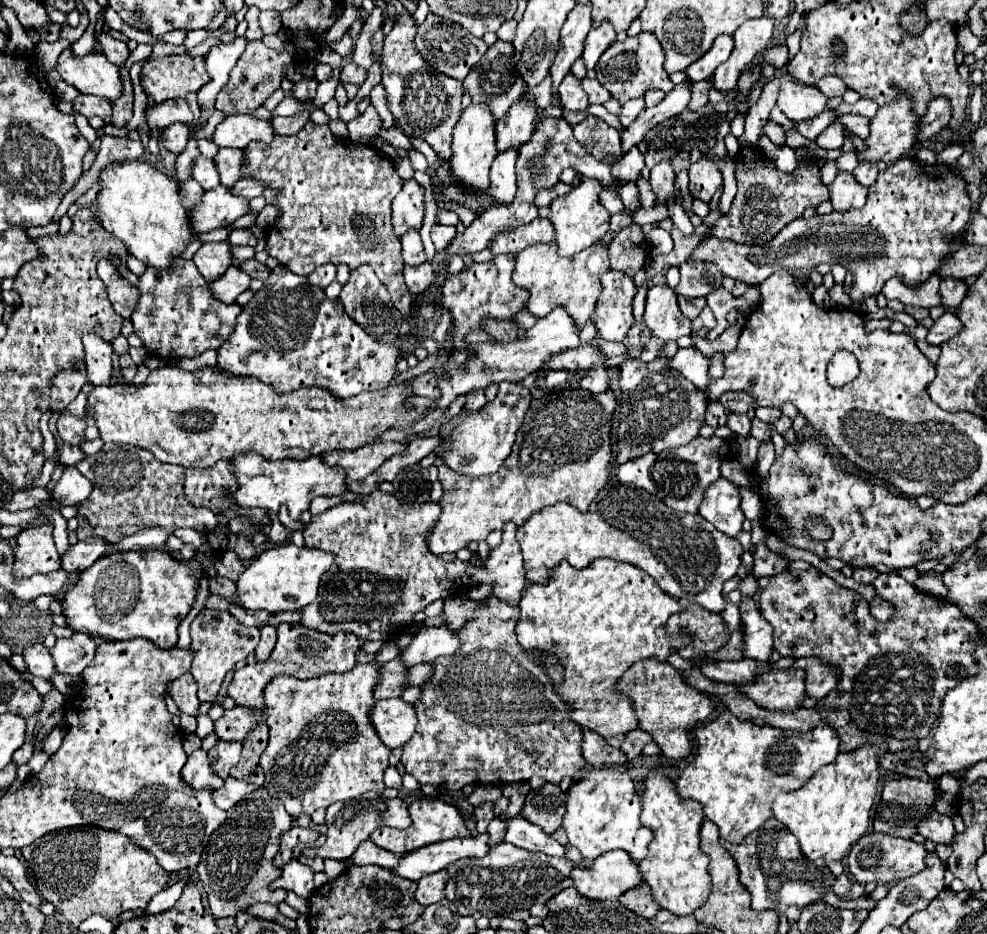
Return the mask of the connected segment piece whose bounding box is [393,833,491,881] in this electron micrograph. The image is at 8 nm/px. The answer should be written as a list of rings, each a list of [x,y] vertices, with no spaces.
[[[489,833],[455,841],[439,841],[435,845],[425,845],[423,849],[411,851],[393,871],[411,881],[419,881],[423,875],[437,873],[459,859],[487,857],[489,851]]]

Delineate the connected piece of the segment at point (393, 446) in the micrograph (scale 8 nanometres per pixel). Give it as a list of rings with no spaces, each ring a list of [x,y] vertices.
[[[375,441],[371,445],[359,447],[359,449],[351,449],[351,451],[331,451],[331,453],[323,453],[321,457],[329,463],[329,465],[339,465],[345,469],[349,479],[365,479],[371,471],[375,471],[379,465],[383,465],[389,457],[393,457],[395,453],[401,453],[405,449],[407,443],[381,443]]]

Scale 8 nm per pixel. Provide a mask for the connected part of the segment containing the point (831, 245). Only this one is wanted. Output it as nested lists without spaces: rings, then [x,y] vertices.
[[[901,157],[879,173],[861,209],[833,211],[811,219],[799,217],[767,245],[743,245],[709,237],[697,245],[691,259],[717,263],[723,275],[747,285],[763,283],[779,267],[793,271],[813,269],[819,263],[841,263],[853,273],[851,303],[861,305],[867,297],[879,295],[891,277],[915,287],[943,265],[953,239],[965,231],[971,219],[971,199],[965,187],[967,181],[947,165],[923,165],[915,157]]]

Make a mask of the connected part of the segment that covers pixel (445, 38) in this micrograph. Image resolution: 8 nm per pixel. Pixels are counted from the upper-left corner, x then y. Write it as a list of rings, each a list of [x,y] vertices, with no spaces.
[[[433,13],[427,15],[425,23],[419,25],[417,35],[415,35],[415,45],[419,49],[419,53],[423,55],[423,59],[433,67],[439,69],[441,73],[463,81],[467,77],[467,73],[471,71],[471,67],[485,55],[487,45],[483,39],[473,37],[467,29],[463,29],[457,23],[451,23],[443,17],[435,17]]]

